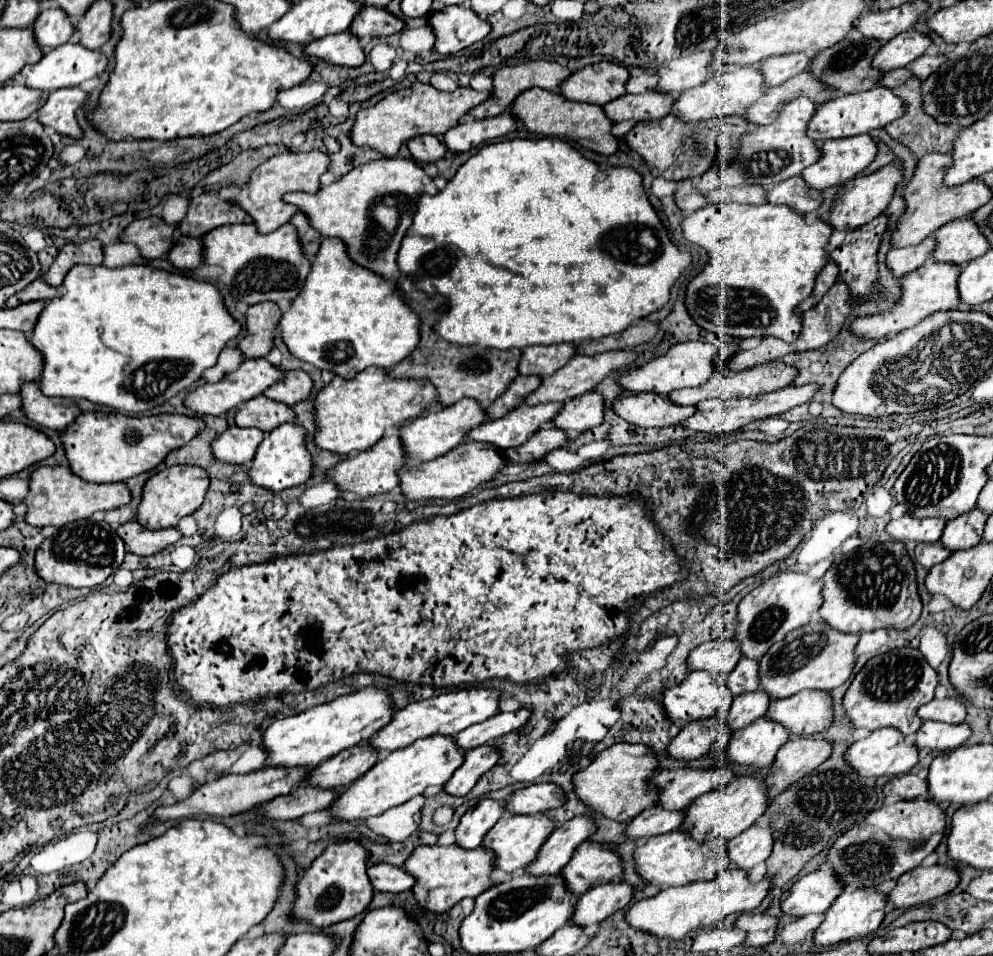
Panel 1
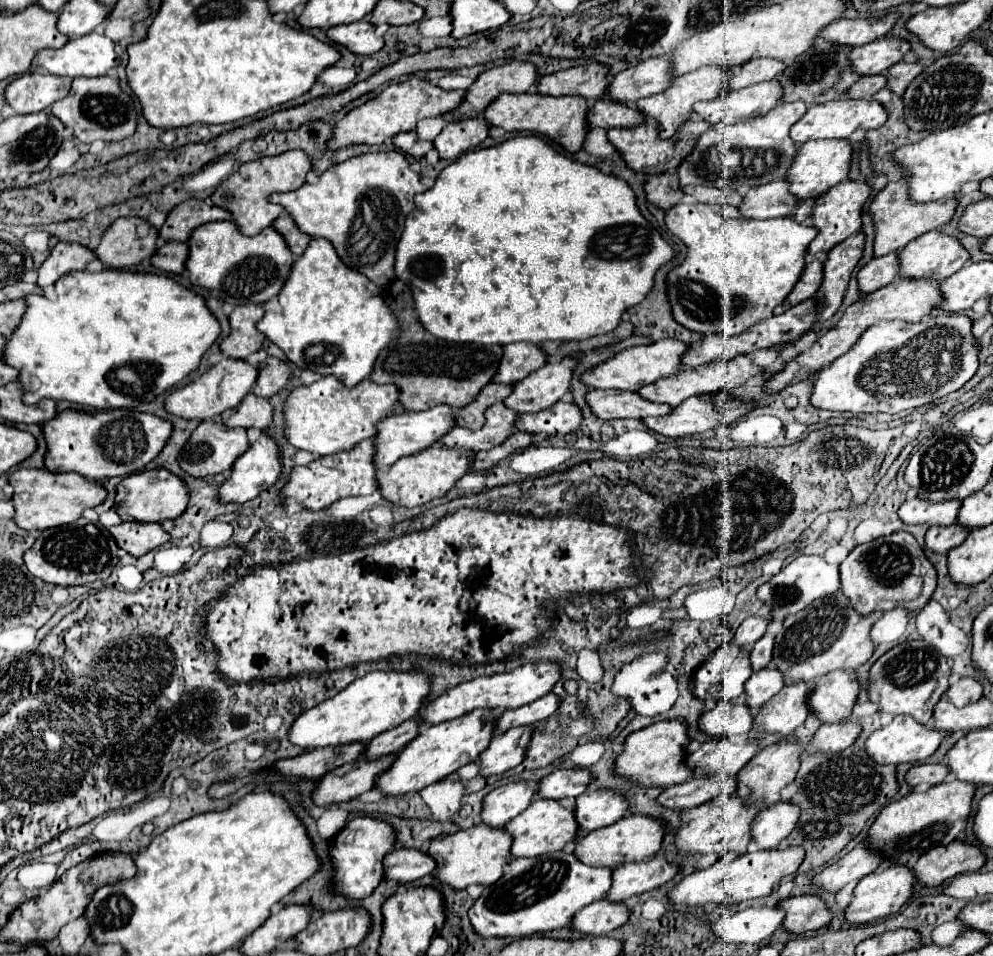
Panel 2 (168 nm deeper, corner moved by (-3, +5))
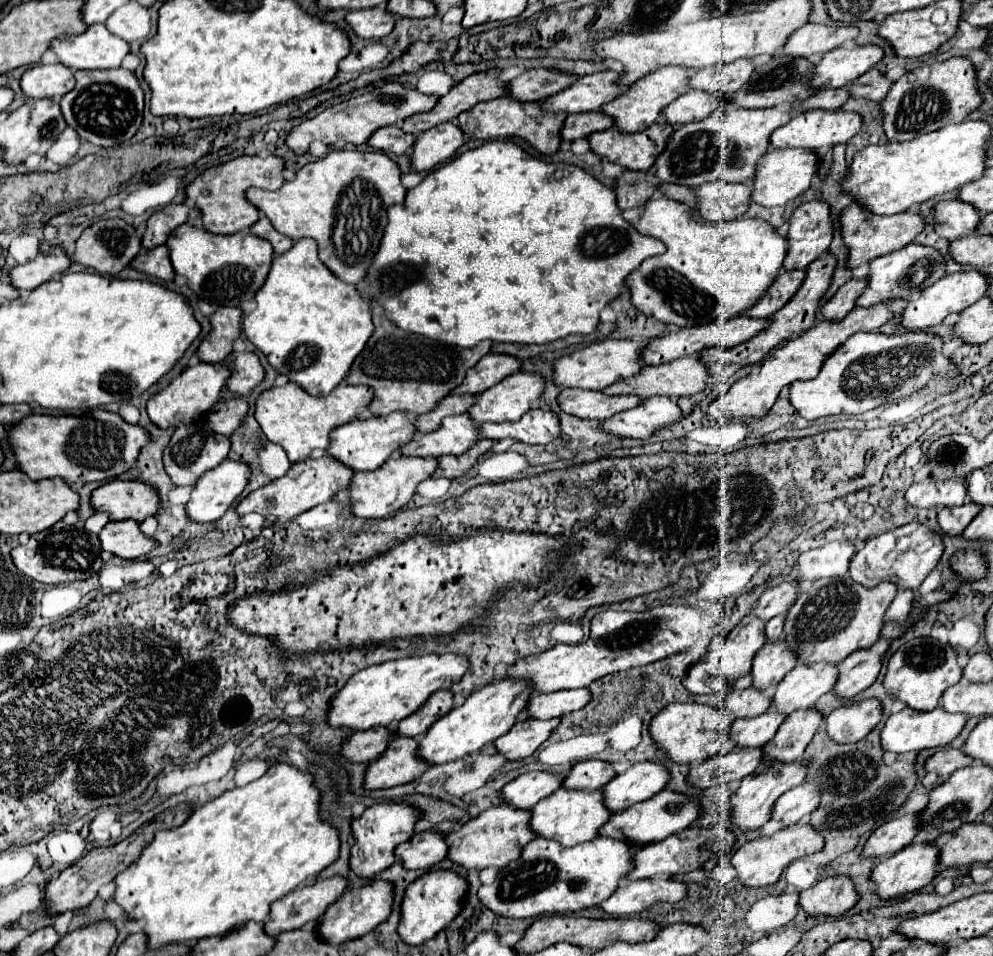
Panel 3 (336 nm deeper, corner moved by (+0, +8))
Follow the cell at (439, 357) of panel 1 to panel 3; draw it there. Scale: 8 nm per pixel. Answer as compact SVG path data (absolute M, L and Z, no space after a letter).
M371 303L371 313L375 331L343 381L349 385L369 385L375 391L373 401L369 403L373 415L387 415L393 411L421 415L431 411L443 397L449 395L449 391L453 391L463 381L467 369L475 367L477 361L487 355L493 345L491 341L483 341L471 349L441 345L421 335L405 333L389 323L379 303Z

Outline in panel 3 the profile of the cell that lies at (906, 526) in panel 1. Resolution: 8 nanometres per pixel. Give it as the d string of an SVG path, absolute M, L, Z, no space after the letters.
M925 479L919 483L913 483L905 499L913 507L957 507L965 503L967 499L967 487L965 479L947 479L943 483L935 483L935 479Z

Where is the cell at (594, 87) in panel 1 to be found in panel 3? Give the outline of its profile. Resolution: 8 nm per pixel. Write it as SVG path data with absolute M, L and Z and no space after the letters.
M529 69L507 83L507 95L515 101L541 101L559 93L567 83L575 81L569 73L555 69Z

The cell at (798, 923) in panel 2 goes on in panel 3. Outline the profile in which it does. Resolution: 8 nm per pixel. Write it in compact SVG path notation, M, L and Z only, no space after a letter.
M849 875L821 879L815 887L801 891L799 905L807 915L843 915L859 901L859 893Z

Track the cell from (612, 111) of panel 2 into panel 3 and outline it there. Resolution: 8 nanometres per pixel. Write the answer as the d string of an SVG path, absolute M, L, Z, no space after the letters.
M591 111L591 113L575 113L567 115L565 125L561 129L561 139L563 141L575 141L581 137L589 137L595 131L605 131L611 129L613 121L601 111Z

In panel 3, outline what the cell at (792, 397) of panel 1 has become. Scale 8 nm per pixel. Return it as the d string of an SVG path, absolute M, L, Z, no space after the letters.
M667 397L645 399L639 407L623 411L601 423L617 439L647 439L653 431L683 419L681 409Z

